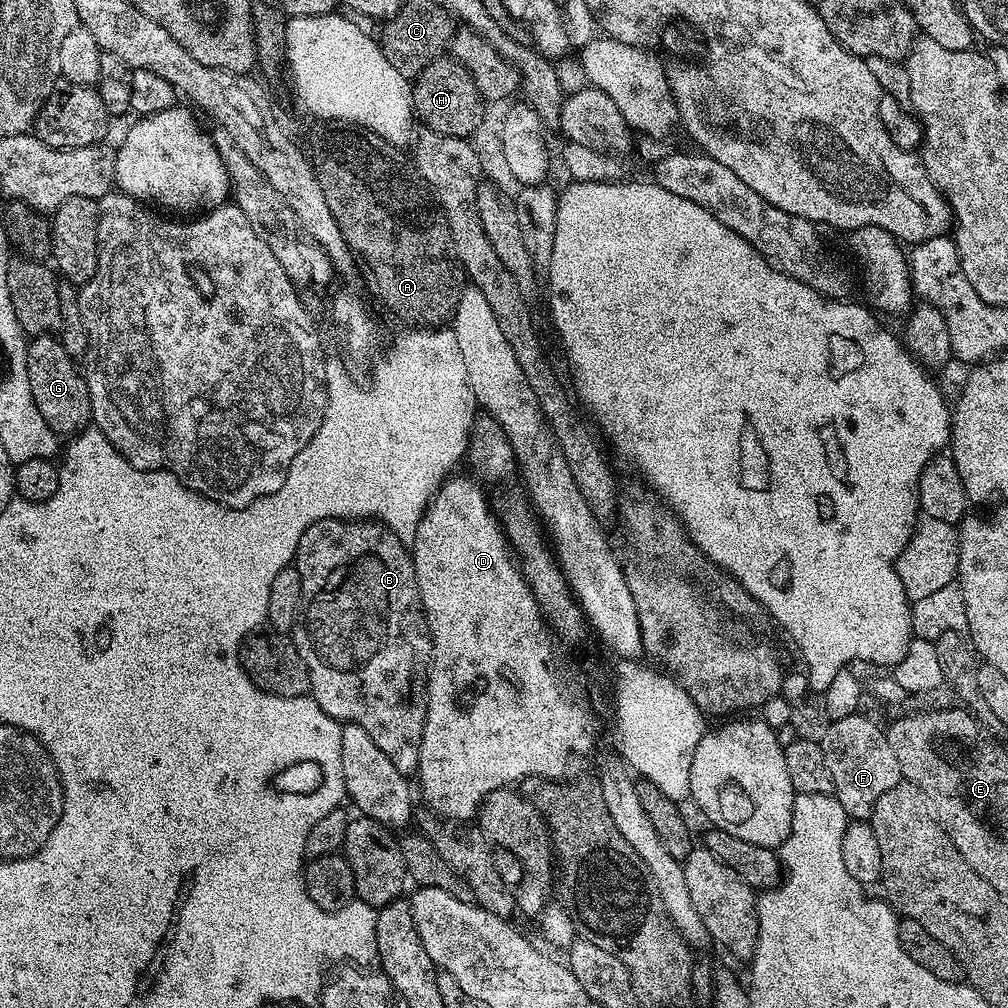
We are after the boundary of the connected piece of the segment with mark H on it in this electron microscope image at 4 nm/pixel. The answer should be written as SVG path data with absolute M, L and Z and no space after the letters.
M437 58L415 77L412 89L412 111L415 119L431 132L443 136L471 137L471 132L484 120L486 101L480 95L472 75L455 59Z

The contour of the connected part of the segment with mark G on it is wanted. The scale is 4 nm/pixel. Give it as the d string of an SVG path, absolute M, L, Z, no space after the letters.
M59 335L34 336L28 340L28 353L26 354L26 374L30 378L30 394L34 394L34 406L38 406L38 414L56 432L57 437L71 438L84 431L92 424L92 403L90 390L83 371L76 369L77 361L66 354L66 346L62 346Z

